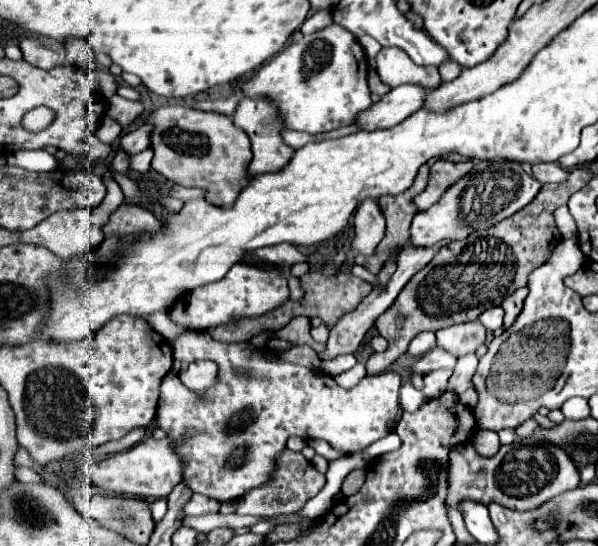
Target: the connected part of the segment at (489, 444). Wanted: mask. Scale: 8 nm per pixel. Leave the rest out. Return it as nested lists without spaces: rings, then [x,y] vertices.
[[[481,429],[479,435],[477,435],[477,441],[475,441],[475,449],[479,455],[483,457],[493,457],[497,451],[499,451],[501,443],[499,443],[499,437],[497,433],[489,431],[489,429]]]

